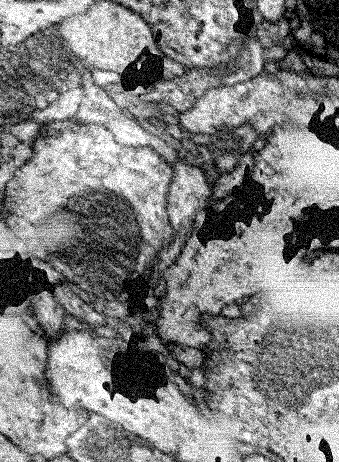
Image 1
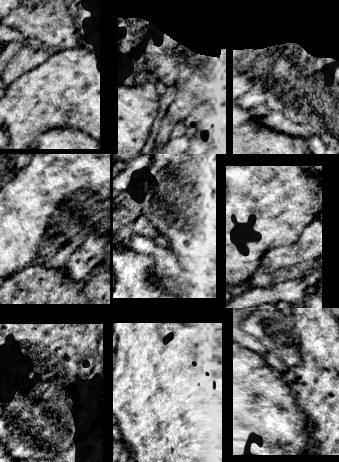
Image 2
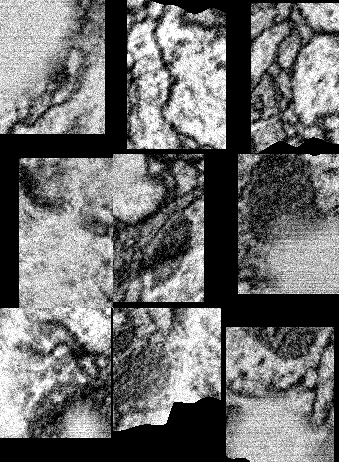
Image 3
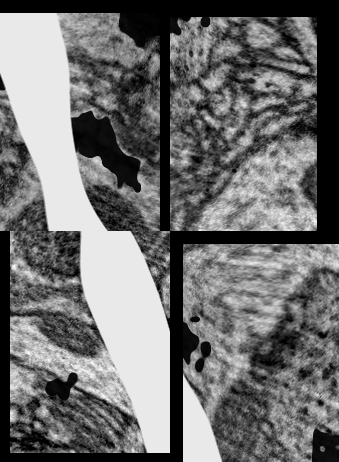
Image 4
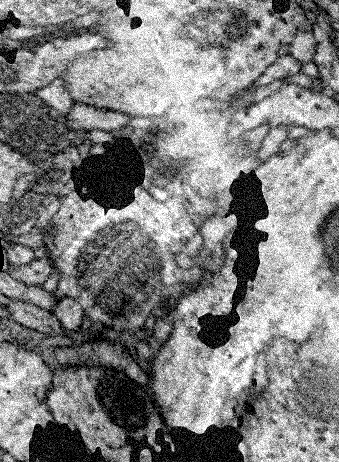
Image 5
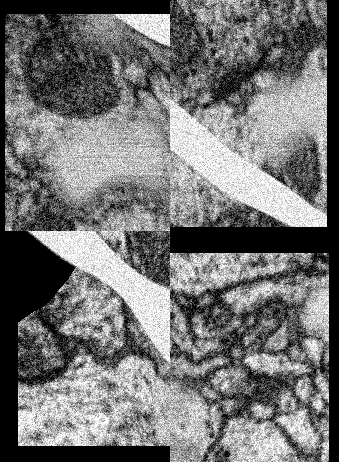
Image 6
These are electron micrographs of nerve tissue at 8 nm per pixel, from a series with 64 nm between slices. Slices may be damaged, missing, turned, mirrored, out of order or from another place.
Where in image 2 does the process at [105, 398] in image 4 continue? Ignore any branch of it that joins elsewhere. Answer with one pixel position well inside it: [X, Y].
[47, 204]

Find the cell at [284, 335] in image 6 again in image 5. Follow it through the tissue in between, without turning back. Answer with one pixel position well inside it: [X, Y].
[202, 206]

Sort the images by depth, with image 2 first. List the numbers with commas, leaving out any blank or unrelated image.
2, 1, 3, 6, 5, 4

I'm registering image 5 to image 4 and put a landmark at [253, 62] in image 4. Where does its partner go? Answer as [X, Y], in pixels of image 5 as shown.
[286, 86]

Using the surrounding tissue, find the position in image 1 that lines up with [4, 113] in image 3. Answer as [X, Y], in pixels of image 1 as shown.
[107, 60]

